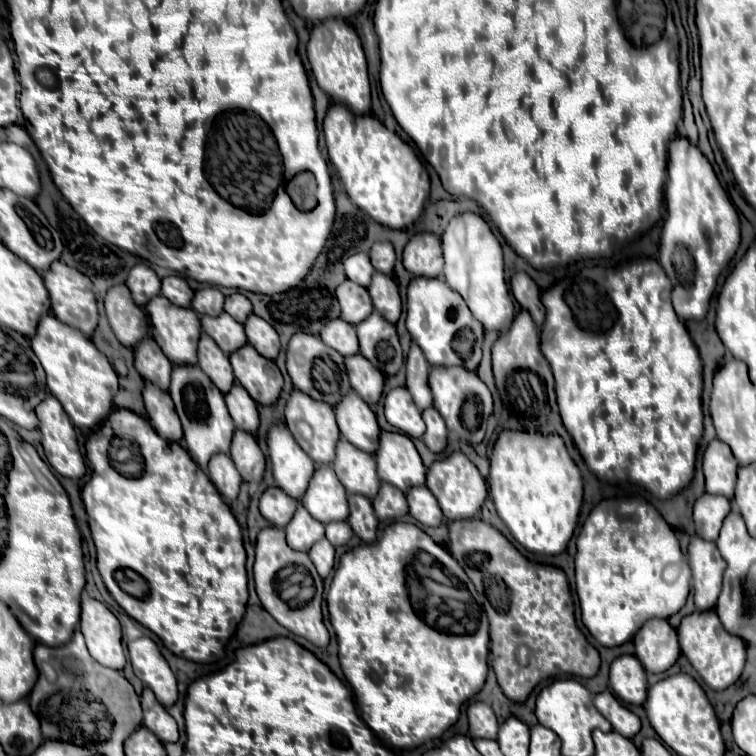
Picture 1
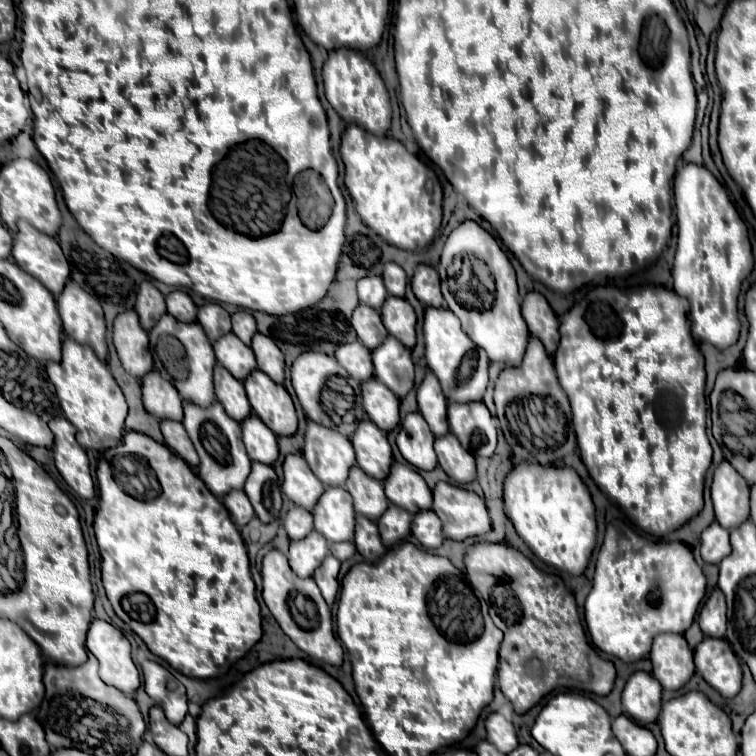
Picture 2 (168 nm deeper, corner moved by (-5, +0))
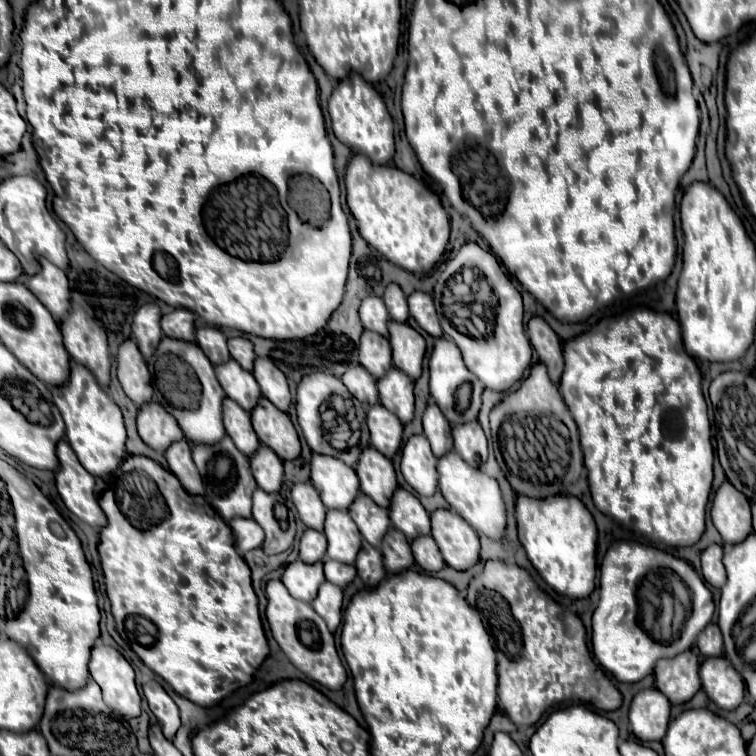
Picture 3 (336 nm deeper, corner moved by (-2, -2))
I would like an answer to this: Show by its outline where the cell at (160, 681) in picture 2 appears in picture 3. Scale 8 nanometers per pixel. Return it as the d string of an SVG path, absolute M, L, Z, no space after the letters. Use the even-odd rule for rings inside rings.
M148 682L144 686L144 696L146 696L150 712L158 718L164 736L172 740L180 728L180 714L178 714L176 704L158 682Z

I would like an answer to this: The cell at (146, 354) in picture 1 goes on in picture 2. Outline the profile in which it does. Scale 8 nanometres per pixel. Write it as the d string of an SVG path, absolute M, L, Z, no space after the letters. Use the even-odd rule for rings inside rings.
M157 370L145 374L141 384L143 384L143 404L151 414L155 414L157 418L171 420L183 418L181 396L177 388L169 380L165 380Z

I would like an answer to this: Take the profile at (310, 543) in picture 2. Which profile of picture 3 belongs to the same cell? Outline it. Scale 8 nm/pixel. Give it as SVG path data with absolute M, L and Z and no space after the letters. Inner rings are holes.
M300 560L290 564L282 576L282 584L288 592L302 602L312 602L318 594L320 584L324 582L322 564L302 564Z

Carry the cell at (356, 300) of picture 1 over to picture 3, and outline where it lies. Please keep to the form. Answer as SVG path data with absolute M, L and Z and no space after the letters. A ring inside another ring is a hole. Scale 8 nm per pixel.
M364 332L360 338L360 364L378 380L392 368L390 358L390 342L382 336L374 336L374 332Z

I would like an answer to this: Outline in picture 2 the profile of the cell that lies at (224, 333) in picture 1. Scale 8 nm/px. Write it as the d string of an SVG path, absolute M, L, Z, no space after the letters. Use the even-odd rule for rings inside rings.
M227 332L219 340L215 340L213 350L217 360L239 380L243 380L253 368L257 368L251 346L243 344L233 332Z

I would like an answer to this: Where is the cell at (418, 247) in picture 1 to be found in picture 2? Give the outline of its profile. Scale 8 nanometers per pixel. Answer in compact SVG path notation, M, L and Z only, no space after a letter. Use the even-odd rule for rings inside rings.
M419 264L411 278L411 288L423 306L443 306L439 274L429 264Z

